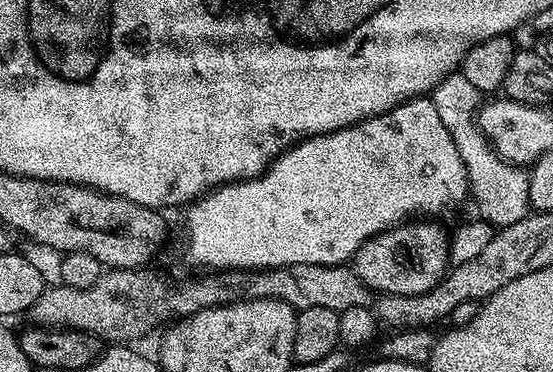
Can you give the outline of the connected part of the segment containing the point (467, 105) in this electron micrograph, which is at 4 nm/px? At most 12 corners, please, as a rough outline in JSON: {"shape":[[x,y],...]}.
{"shape":[[457,70],[432,91],[477,215],[494,228],[530,210],[529,173],[476,127],[480,91]]}

